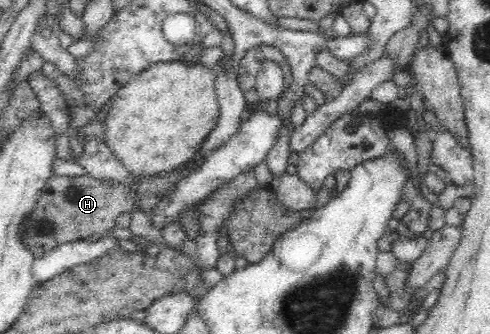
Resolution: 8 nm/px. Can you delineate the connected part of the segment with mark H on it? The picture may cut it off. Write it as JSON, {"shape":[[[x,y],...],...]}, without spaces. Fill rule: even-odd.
{"shape":[[[195,158],[181,164],[175,170],[159,172],[153,176],[133,175],[133,186],[124,182],[99,180],[89,175],[53,175],[45,185],[35,208],[20,228],[25,246],[35,257],[43,256],[60,244],[86,239],[88,236],[102,237],[109,234],[121,214],[141,211],[149,214],[156,204],[174,187],[174,184],[194,171],[202,163]]]}

